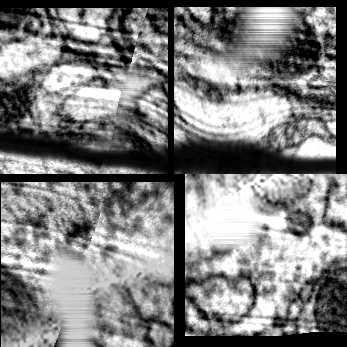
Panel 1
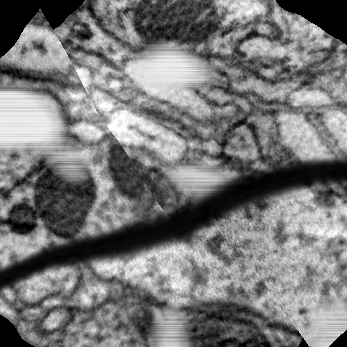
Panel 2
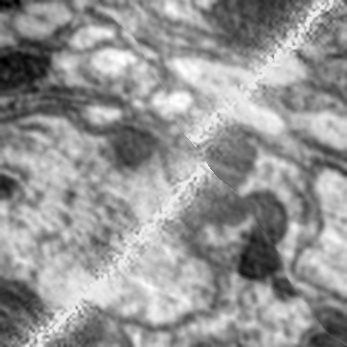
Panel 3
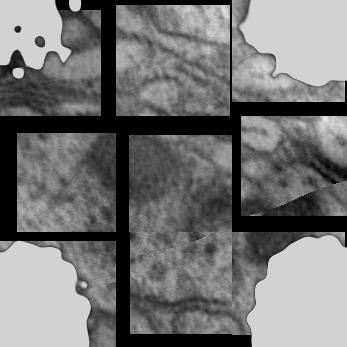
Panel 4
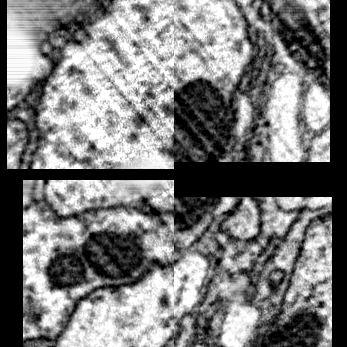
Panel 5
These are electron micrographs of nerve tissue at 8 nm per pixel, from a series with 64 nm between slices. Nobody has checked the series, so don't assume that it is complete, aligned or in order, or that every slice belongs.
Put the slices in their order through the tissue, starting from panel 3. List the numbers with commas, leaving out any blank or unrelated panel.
3, 1, 2, 4, 5

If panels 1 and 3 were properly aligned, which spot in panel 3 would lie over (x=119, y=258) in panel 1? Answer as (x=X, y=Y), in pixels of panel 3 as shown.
(x=139, y=283)

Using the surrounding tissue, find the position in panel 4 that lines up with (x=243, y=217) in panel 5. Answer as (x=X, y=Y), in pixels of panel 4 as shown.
(x=162, y=97)

